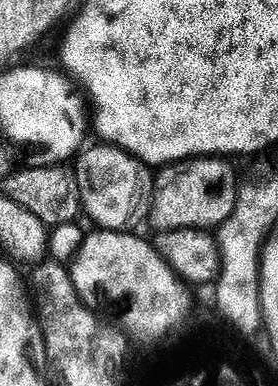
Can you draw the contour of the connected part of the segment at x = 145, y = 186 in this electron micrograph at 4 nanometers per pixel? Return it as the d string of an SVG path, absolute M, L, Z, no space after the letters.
M97 144L80 155L85 169L83 210L89 213L101 230L133 232L150 221L155 195L155 174L140 158L108 144Z

